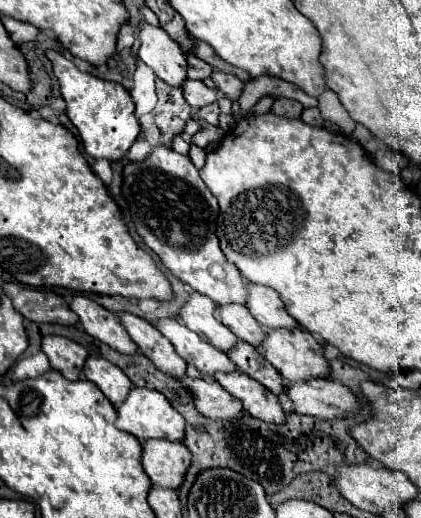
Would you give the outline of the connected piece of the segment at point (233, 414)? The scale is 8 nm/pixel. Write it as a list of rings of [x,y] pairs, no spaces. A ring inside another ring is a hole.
[[[188,376],[180,378],[182,384],[186,384],[194,396],[194,404],[198,408],[198,412],[202,412],[204,416],[212,418],[212,420],[236,420],[244,416],[244,408],[242,404],[228,394],[216,380],[208,382],[208,380],[192,380]]]

